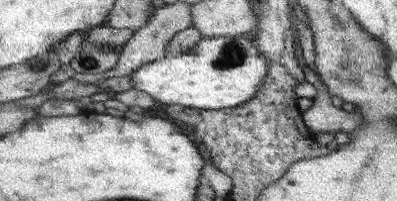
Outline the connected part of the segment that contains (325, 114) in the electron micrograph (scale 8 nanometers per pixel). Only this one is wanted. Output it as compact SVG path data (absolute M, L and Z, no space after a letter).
M306 66L307 81L317 89L317 96L313 99L313 105L302 112L305 126L314 135L319 133L343 132L349 135L355 129L361 127L365 117L357 111L347 112L333 105L331 94L325 91L325 84L320 80L313 66Z

